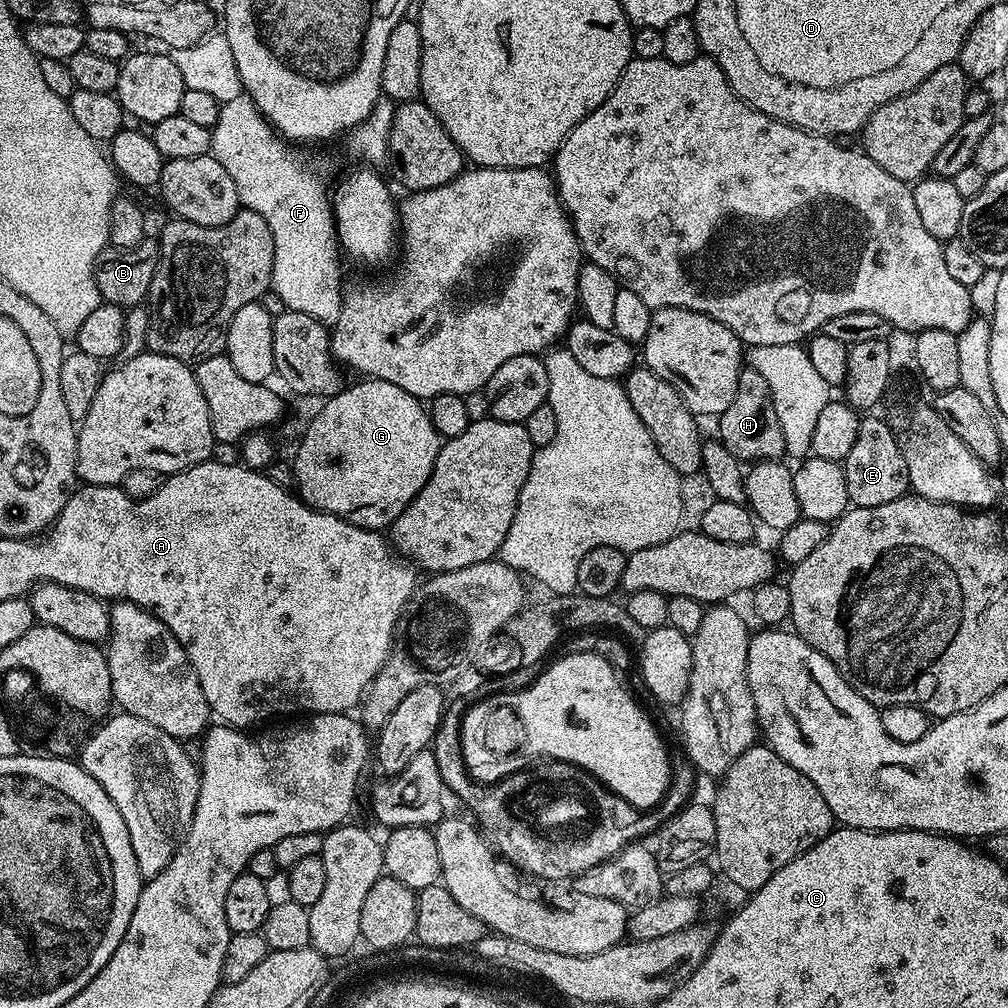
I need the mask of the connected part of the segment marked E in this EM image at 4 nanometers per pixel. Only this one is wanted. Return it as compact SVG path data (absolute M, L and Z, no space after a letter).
M868 414L861 419L858 438L854 438L850 454L846 454L842 461L849 501L858 508L882 506L882 502L894 502L894 498L902 498L910 492L906 458L896 441L896 433L887 419L872 415L876 414Z

